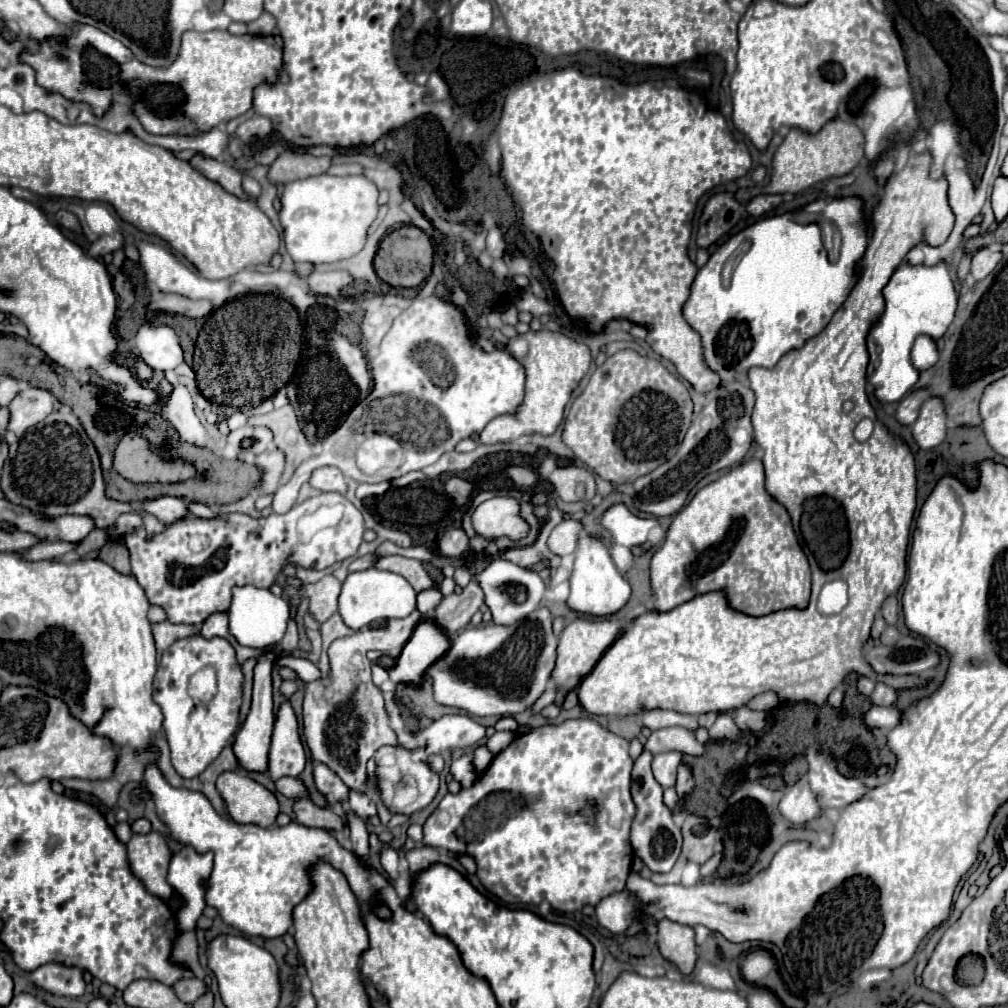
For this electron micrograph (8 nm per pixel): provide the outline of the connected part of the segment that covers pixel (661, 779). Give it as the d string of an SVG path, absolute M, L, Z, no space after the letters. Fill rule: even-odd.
M669 750L669 752L661 752L653 756L653 774L655 780L663 786L675 786L675 776L677 776L677 766L681 764L683 754L677 750Z

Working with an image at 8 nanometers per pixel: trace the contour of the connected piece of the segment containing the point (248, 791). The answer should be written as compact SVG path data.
M221 772L217 778L217 790L227 804L229 816L237 824L257 824L269 828L275 824L275 818L278 826L286 826L292 821L288 815L279 814L275 794L243 772Z

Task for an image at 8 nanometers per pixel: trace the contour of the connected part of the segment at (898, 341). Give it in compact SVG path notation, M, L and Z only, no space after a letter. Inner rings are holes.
M903 264L891 276L889 284L883 290L883 296L885 312L867 336L867 348L871 354L867 380L875 386L875 396L881 402L899 402L919 380L919 372L913 368L909 358L915 338L919 334L927 334L937 340L947 332L957 308L957 292L947 264Z

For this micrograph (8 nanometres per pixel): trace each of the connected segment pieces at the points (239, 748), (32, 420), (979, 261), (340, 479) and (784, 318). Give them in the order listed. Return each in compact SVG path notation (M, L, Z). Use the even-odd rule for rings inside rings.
M265 650L259 658L257 658L257 666L255 666L255 682L253 682L253 706L251 712L245 720L245 724L239 728L237 736L235 736L235 744L233 744L233 752L239 760L239 764L245 770L253 770L253 772L265 772L267 770L267 754L269 754L269 746L271 746L271 734L273 734L273 694L271 694L271 670L273 670L273 662L277 658L275 650Z
M25 386L9 404L9 410L11 410L9 430L21 436L21 432L45 420L45 416L53 412L53 396L47 390Z
M981 248L971 260L971 278L975 282L983 280L989 272L993 272L993 268L997 266L999 260L1001 260L1001 252L993 252L989 248Z
M317 468L317 470L313 470L309 484L313 488L321 490L321 492L341 492L341 494L345 494L345 490L347 490L345 476L337 468Z
M859 198L815 200L803 208L821 214L841 232L843 252L837 264L821 270L821 236L817 224L799 224L793 214L761 218L719 246L697 272L683 316L701 336L703 360L709 370L745 372L753 366L773 368L783 354L817 336L845 302L857 274L855 264L865 252L863 202Z

